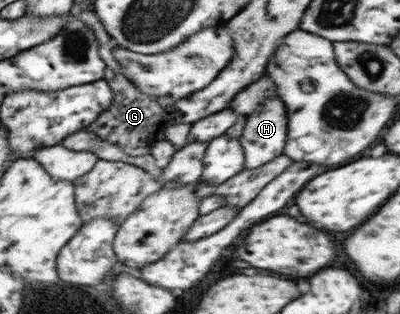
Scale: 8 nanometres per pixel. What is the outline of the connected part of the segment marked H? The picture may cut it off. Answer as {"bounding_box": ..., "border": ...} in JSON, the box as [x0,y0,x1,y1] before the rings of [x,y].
{"bounding_box":[238,96,287,170],"border":[[[269,96],[261,101],[261,107],[249,114],[249,117],[245,119],[245,131],[238,137],[244,151],[243,170],[264,166],[283,154],[287,141],[287,127],[287,110],[284,101],[277,96]]]}

